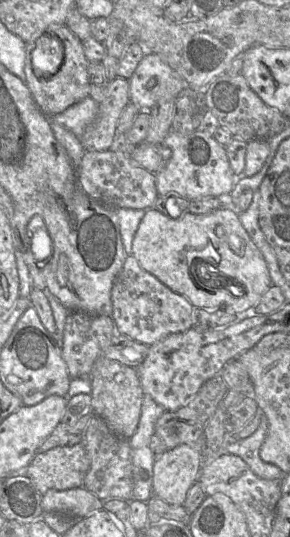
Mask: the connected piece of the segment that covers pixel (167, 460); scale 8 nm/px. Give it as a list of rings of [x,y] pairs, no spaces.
[[[195,445],[166,449],[153,464],[152,495],[169,504],[182,505],[200,469],[201,455]]]

